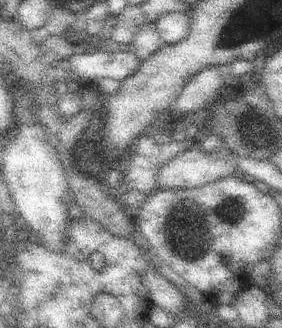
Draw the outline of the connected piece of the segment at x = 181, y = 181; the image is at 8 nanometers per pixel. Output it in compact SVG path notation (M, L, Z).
M189 145L187 151L175 155L173 161L167 161L167 165L157 171L157 191L199 189L229 175L237 175L235 157L229 151L201 151Z

